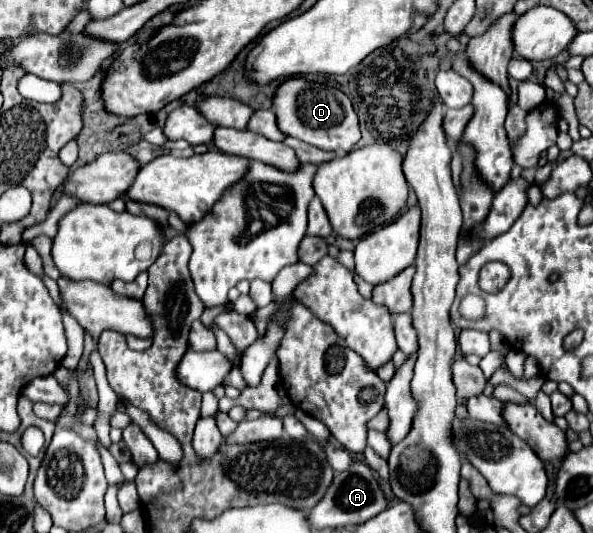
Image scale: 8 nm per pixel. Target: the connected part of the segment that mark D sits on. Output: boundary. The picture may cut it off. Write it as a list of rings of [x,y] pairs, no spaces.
[[[287,79],[273,99],[273,111],[277,115],[277,125],[285,135],[307,141],[319,149],[349,153],[353,145],[361,139],[357,113],[345,93],[339,89],[325,89],[321,85],[311,85],[303,79]]]

